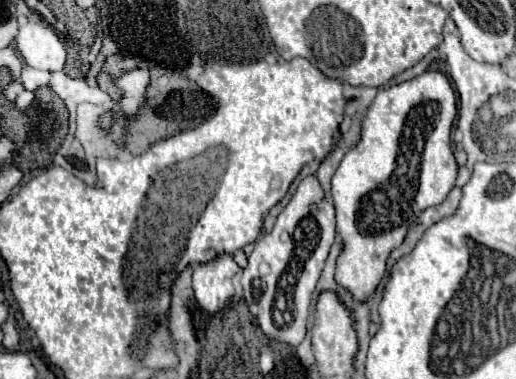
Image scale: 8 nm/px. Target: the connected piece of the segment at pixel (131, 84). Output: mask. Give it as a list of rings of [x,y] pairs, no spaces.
[[[131,70],[131,72],[123,74],[115,84],[125,92],[123,100],[117,102],[117,106],[121,108],[125,118],[133,118],[145,100],[145,90],[149,84],[149,72],[147,70]]]

